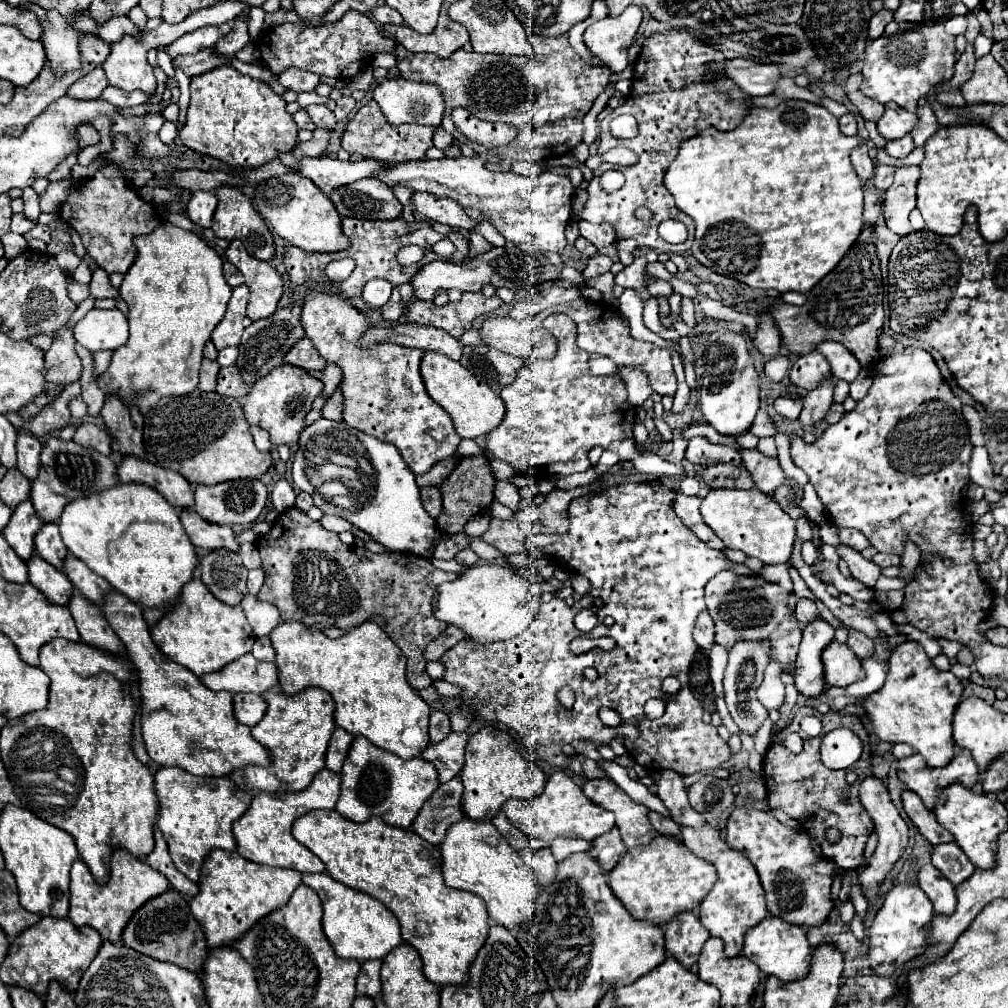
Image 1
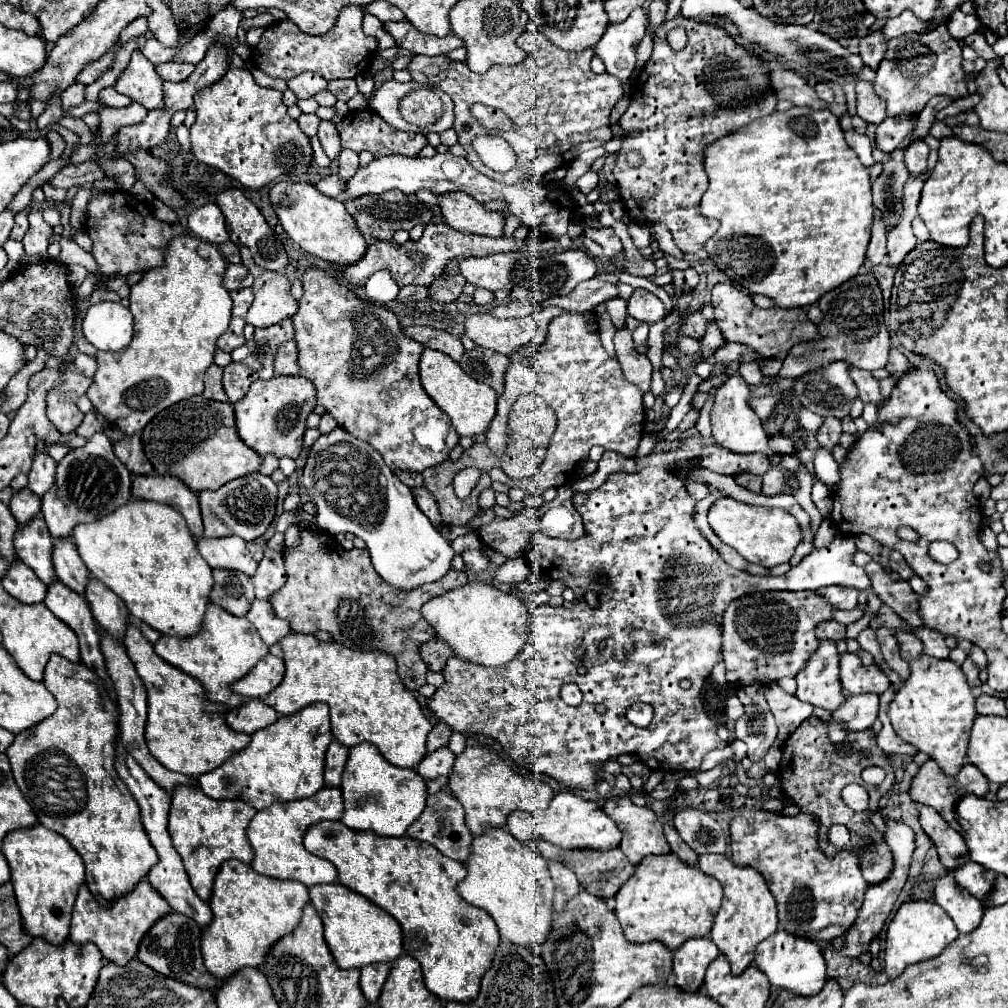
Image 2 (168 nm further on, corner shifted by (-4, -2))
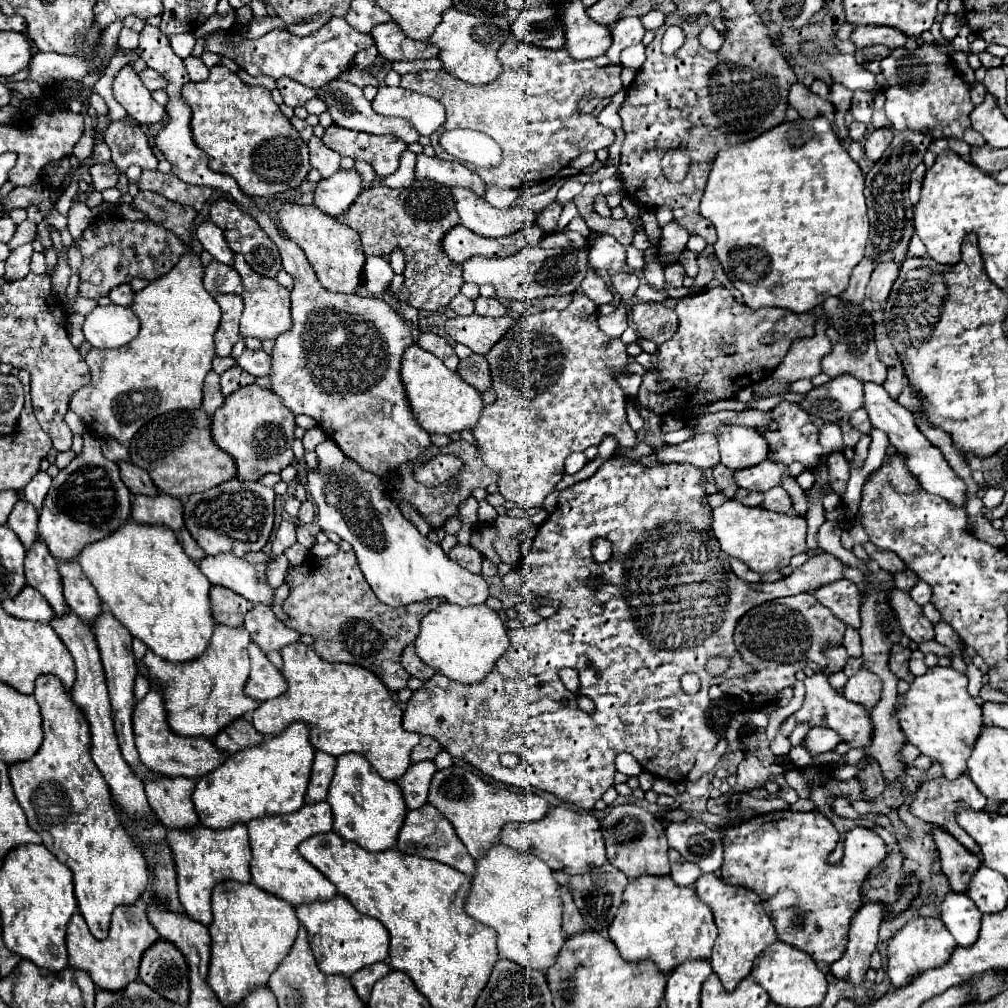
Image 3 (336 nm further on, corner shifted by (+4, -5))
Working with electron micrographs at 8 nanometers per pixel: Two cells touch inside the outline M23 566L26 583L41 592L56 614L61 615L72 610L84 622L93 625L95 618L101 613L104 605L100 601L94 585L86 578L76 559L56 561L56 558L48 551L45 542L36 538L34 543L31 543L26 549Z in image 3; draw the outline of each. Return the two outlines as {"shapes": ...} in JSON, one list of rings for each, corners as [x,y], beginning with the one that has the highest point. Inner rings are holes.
{"shapes":[[[[36,538],[27,547],[23,566],[26,583],[41,592],[54,612],[59,615],[68,612],[56,558],[48,551],[44,541]]],[[[76,559],[57,561],[57,570],[68,609],[92,626],[104,607],[94,585],[86,578]]]]}

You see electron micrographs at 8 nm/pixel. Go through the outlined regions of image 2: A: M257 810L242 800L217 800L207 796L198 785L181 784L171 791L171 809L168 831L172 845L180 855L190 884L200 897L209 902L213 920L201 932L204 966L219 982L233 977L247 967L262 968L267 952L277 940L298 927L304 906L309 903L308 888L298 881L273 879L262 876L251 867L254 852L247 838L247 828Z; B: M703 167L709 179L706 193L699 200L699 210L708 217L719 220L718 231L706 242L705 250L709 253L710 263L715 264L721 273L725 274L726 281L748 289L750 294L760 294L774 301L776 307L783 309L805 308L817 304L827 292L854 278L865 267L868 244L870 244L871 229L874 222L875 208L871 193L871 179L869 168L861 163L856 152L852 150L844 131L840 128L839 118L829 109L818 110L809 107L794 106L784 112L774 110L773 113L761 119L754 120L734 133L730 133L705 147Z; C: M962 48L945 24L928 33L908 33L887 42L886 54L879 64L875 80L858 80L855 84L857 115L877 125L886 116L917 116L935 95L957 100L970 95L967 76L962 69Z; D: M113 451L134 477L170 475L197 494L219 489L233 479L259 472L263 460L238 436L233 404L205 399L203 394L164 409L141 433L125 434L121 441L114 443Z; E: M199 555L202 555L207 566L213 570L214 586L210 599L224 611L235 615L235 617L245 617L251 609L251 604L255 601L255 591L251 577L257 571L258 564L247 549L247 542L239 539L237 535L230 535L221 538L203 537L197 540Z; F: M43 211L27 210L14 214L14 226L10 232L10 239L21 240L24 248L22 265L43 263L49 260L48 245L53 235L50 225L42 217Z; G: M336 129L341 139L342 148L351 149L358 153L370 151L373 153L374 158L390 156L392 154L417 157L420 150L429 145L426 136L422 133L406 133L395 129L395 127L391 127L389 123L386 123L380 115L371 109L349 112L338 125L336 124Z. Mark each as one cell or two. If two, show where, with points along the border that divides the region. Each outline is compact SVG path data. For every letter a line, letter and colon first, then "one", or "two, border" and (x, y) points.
A: two, border (250, 864), (234, 858), (226, 860), (215, 874), (209, 901)
B: one
C: two, border (873, 82), (874, 91), (886, 103), (887, 115)
D: two, border (139, 434), (143, 453), (155, 473)
E: two, border (213, 570), (218, 568), (233, 569), (243, 572), (250, 577)
F: two, border (29, 212), (27, 214), (28, 228), (23, 234), (22, 239)
G: one

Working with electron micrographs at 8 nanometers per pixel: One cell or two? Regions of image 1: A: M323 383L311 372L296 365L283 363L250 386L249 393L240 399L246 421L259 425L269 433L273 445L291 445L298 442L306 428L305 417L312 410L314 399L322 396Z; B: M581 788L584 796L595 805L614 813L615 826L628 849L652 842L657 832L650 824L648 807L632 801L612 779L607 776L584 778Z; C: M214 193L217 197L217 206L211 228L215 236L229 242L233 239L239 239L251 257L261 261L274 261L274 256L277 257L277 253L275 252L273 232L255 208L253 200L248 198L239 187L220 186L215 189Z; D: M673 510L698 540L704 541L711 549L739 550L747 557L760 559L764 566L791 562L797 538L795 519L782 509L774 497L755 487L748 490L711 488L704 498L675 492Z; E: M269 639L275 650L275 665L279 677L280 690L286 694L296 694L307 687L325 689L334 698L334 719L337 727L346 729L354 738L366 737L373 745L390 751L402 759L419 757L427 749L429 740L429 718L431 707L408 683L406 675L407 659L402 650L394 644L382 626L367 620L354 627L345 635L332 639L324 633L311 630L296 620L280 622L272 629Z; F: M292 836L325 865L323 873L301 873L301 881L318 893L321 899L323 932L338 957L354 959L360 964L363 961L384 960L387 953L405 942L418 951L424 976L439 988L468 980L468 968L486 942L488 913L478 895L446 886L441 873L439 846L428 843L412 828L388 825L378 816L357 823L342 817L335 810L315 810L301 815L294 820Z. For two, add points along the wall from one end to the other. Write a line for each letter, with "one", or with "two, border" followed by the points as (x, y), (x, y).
A: one
B: one
C: one
D: two, border (702, 498), (698, 507), (702, 520), (725, 547)
E: one
F: two, border (324, 872), (327, 872), (347, 886), (377, 898), (397, 918), (403, 941)

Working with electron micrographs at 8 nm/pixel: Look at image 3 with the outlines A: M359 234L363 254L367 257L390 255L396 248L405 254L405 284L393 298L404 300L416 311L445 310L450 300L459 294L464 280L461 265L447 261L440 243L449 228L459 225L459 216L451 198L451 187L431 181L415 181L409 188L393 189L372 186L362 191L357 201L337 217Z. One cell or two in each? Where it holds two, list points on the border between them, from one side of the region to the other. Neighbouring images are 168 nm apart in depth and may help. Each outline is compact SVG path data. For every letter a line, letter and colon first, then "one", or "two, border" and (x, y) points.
A: one

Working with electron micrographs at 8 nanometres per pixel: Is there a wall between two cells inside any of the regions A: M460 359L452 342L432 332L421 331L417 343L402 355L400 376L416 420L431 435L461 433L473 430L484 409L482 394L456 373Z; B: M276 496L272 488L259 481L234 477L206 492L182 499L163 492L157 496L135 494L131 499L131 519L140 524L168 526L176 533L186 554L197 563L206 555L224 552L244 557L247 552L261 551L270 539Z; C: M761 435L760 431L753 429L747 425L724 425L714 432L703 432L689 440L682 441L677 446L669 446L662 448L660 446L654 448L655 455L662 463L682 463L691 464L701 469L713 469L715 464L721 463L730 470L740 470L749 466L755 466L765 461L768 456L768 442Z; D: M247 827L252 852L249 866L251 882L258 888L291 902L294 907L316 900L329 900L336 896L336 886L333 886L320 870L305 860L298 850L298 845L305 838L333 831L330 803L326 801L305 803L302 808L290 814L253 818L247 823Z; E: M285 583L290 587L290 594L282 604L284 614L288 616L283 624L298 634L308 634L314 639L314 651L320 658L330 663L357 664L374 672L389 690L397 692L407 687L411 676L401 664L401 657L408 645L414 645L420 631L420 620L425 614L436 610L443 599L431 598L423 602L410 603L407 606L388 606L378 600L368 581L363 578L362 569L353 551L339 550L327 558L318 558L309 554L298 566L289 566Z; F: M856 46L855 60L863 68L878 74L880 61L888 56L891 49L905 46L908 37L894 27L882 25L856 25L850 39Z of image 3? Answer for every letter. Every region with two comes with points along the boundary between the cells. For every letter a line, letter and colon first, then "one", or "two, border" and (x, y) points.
A: two, border (417, 342), (423, 349), (433, 353), (454, 371)
B: two, border (182, 499), (182, 515), (185, 528), (193, 540), (207, 554)
C: two, border (714, 432), (718, 447), (721, 462)
D: one
E: one
F: two, border (857, 49), (865, 45), (875, 44), (885, 45), (890, 49)

